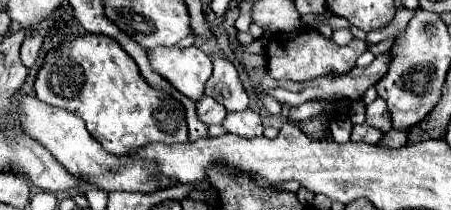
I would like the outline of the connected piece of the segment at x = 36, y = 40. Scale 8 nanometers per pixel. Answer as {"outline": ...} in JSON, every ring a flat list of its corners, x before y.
{"outline":[[29,33,21,45,21,61,27,65,27,67,33,67,35,59,37,59,37,53,41,49,41,43,43,43,43,35,41,33]]}

